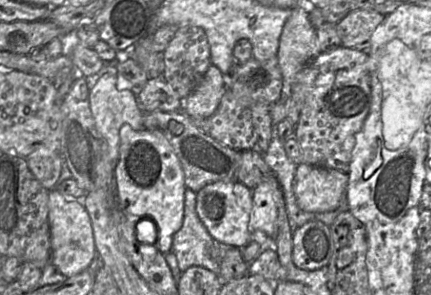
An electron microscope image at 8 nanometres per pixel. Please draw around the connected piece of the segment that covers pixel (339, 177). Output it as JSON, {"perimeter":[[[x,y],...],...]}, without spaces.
{"perimeter":[[[301,163],[297,166],[293,190],[302,211],[322,213],[336,210],[348,185],[348,173]]]}

